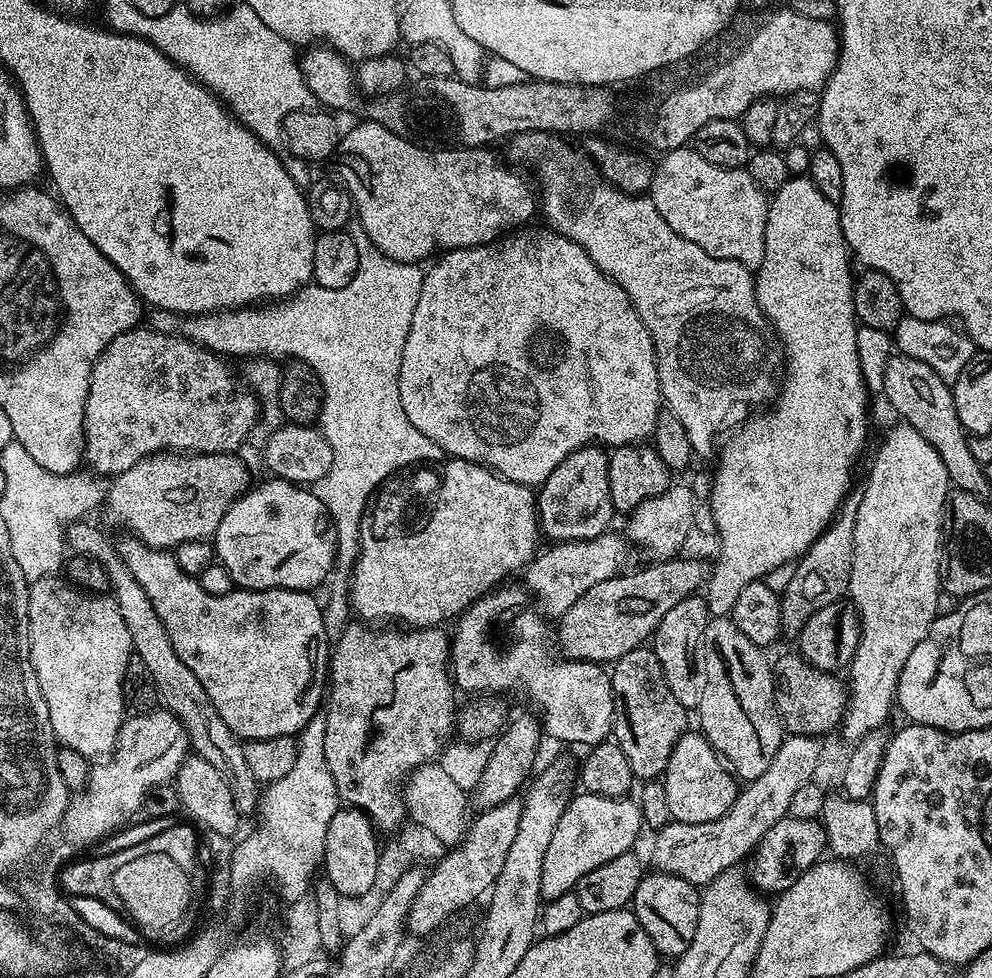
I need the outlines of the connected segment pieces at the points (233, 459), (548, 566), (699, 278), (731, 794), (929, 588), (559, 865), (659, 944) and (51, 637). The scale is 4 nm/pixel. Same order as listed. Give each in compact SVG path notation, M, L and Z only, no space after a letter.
M155 452L153 456L142 458L130 470L118 474L111 481L106 501L106 509L124 528L129 528L133 537L151 548L174 550L184 542L208 540L215 537L218 526L226 510L250 487L248 468L240 461L239 455L223 452L222 454L181 454L179 452Z
M609 530L593 540L572 540L569 544L555 543L553 546L548 546L552 548L546 549L545 552L543 549L527 565L523 573L523 576L525 575L523 583L534 597L535 603L537 600L541 604L539 607L545 617L564 616L566 610L570 610L570 606L574 606L574 602L578 602L578 598L582 598L582 594L590 590L590 586L598 586L598 582L606 582L619 576L629 567L629 541L623 535L615 536L614 532Z
M543 132L520 133L509 141L510 148L508 152L514 160L513 163L524 162L528 156L536 163L536 176L540 179L540 188L538 184L538 212L541 217L544 215L543 223L551 228L553 232L562 234L576 244L580 244L582 250L586 250L590 254L590 258L598 266L598 270L602 270L615 284L622 286L622 290L634 306L638 318L642 318L650 338L656 344L656 365L658 366L660 395L667 411L674 418L678 418L678 422L682 422L682 426L686 430L686 438L690 438L693 453L697 457L708 456L712 452L712 447L714 447L713 452L717 447L716 435L719 432L725 431L724 433L727 433L729 430L739 428L745 420L749 419L750 413L753 411L753 409L751 410L752 404L765 403L764 405L767 405L777 395L778 381L782 376L782 352L774 343L773 329L770 327L769 320L764 317L764 313L760 311L756 301L756 282L753 273L746 265L738 263L737 260L715 260L710 254L706 254L706 250L702 250L702 246L694 246L694 242L686 242L686 238L674 234L674 230L670 230L670 226L666 226L666 218L662 218L662 214L658 214L654 202L647 195L629 194L615 188L613 184L609 184L607 180L601 177L600 169L592 163L585 153L583 156L578 149L571 148L570 145L563 144L560 140L563 139L553 138Z
M696 730L685 731L674 746L662 783L666 790L666 802L670 802L672 820L681 824L714 822L722 818L722 814L732 808L738 791L737 777L712 749L708 739Z
M897 423L883 436L885 438L872 462L866 486L862 488L855 524L855 554L847 591L850 603L860 616L858 650L846 672L848 705L844 707L842 733L849 742L860 740L884 724L882 722L888 711L893 711L898 678L902 666L906 666L906 658L910 658L914 646L926 638L941 611L943 528L951 489L949 472L934 446L908 424Z
M586 791L579 795L567 801L543 859L541 894L545 901L573 891L582 874L590 874L594 866L602 866L602 862L610 862L610 858L618 858L618 854L633 851L632 843L642 833L640 805L635 799L599 796Z
M656 870L653 873L653 876L652 873L644 875L638 882L630 910L638 918L642 930L650 934L650 942L654 942L661 957L679 958L690 946L690 942L694 942L694 930L698 930L701 893L697 885L671 876L669 872Z
M60 576L35 580L29 585L28 592L28 629L30 630L30 654L34 674L38 678L38 686L42 690L42 698L46 700L46 710L50 710L50 726L57 741L63 747L74 750L85 758L104 758L115 749L116 739L126 719L124 712L124 675L128 672L128 659L133 659L134 651L130 633L126 630L125 619L118 608L118 602L111 594L93 594L87 590L79 590L71 581Z

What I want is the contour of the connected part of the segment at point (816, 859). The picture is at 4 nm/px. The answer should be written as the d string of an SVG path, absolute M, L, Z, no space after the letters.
M784 816L778 822L774 822L770 830L766 830L766 834L750 857L752 887L764 894L785 892L790 886L794 886L794 882L798 882L798 878L802 878L802 874L806 874L806 870L820 863L827 848L828 835L825 834L824 825L819 819Z

